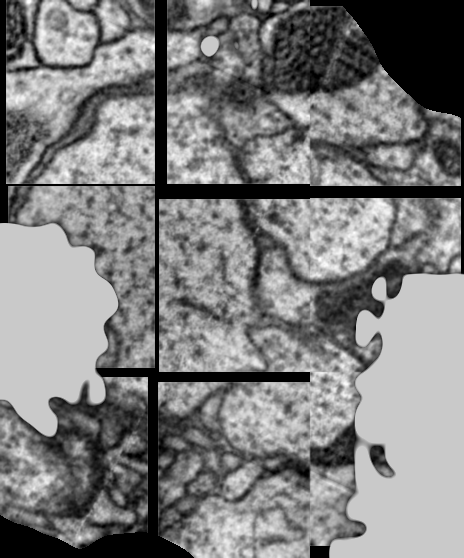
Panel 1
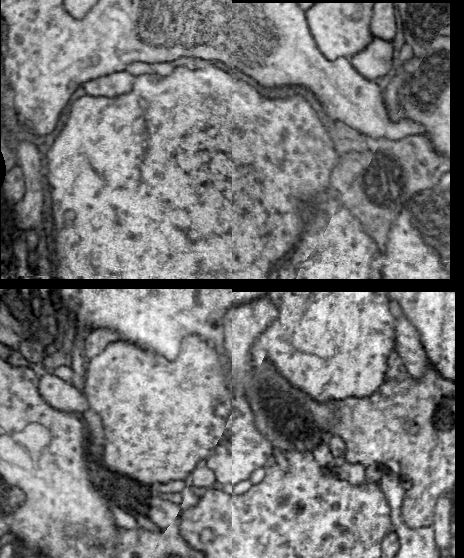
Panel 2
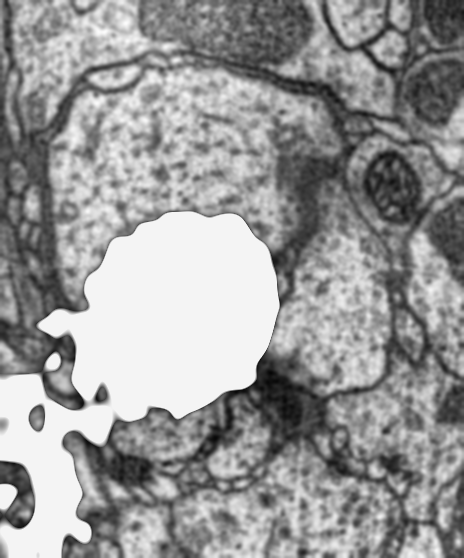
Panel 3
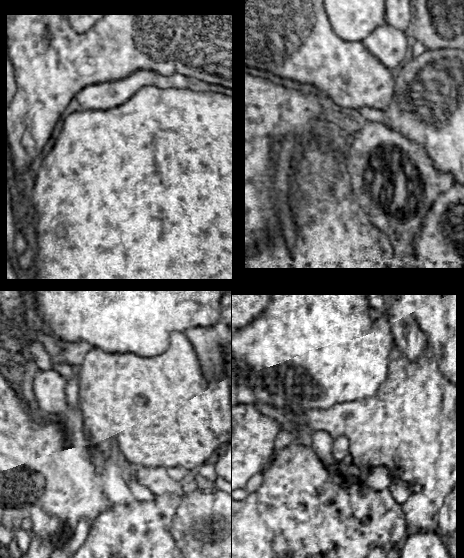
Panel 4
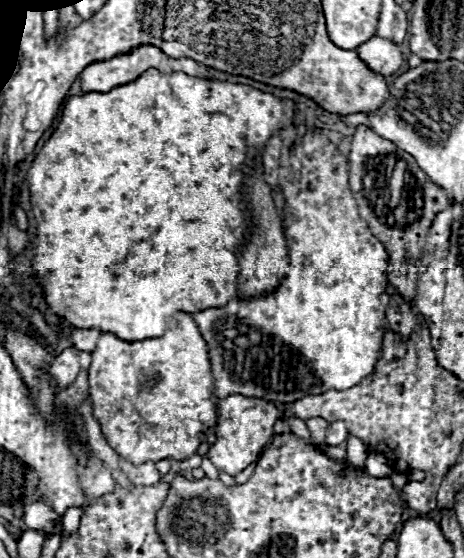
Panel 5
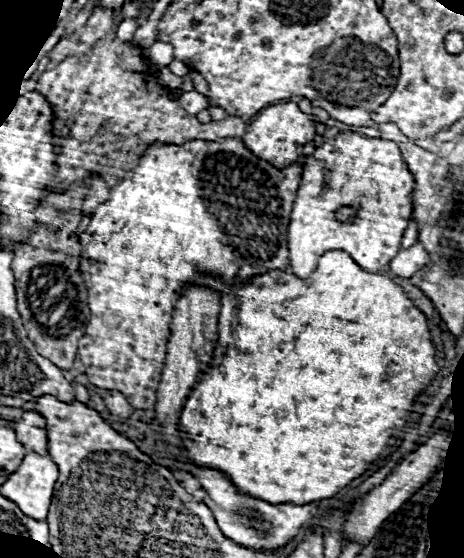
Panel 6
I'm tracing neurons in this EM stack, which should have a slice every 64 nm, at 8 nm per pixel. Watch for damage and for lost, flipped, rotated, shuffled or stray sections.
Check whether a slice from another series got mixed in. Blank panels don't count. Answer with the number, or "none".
none

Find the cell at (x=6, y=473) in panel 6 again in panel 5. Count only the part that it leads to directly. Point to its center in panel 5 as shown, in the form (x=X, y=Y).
(x=393, y=19)

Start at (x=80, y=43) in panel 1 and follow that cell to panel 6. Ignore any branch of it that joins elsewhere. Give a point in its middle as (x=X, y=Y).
(x=32, y=487)

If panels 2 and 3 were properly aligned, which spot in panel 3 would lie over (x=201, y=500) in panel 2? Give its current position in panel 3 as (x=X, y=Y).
(x=196, y=499)

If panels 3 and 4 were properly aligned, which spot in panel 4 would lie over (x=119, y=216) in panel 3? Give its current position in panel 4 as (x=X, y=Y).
(x=114, y=235)

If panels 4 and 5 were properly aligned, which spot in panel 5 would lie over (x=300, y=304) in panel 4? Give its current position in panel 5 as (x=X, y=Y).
(x=320, y=283)

